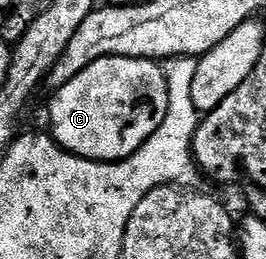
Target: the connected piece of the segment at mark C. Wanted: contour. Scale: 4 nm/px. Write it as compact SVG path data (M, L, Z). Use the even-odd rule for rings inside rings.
M106 57L94 61L74 81L62 85L48 107L48 119L52 122L50 134L59 147L64 147L71 155L83 159L96 159L99 163L119 163L131 157L143 143L151 137L168 108L168 86L163 66L150 59L130 57Z

